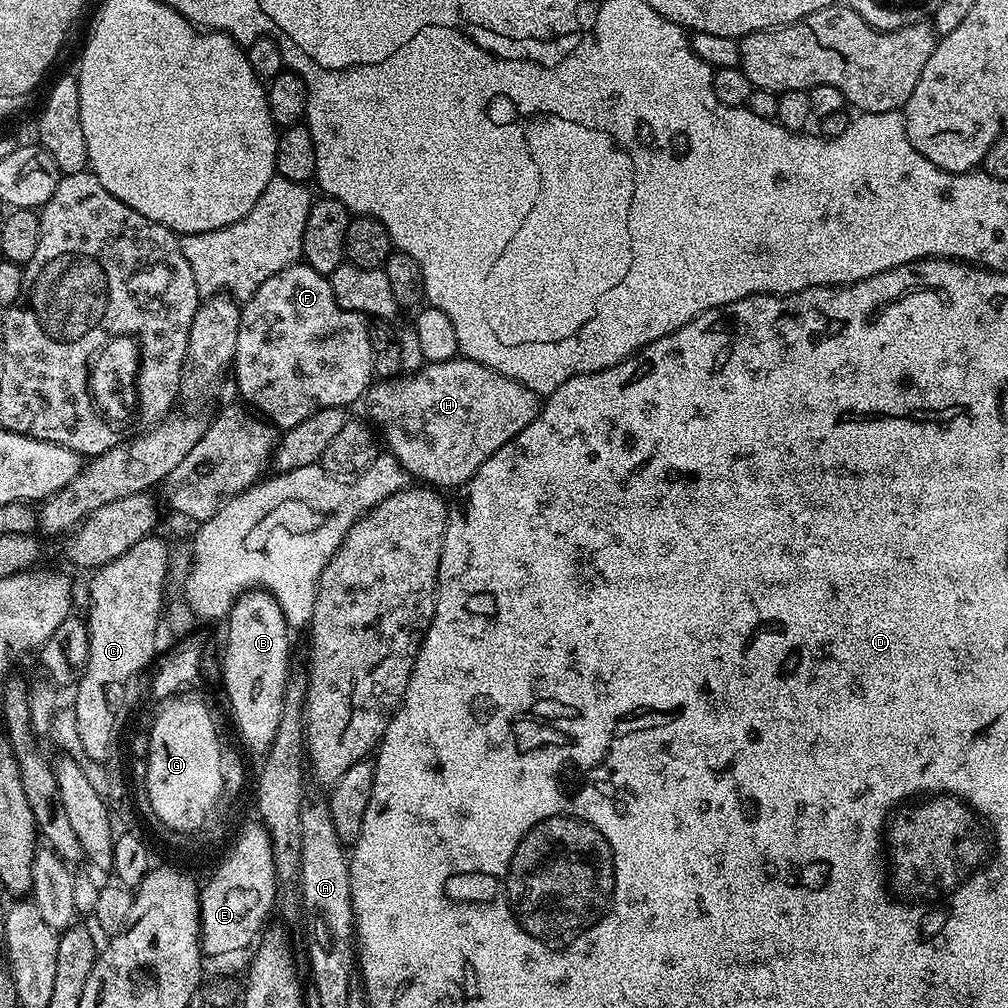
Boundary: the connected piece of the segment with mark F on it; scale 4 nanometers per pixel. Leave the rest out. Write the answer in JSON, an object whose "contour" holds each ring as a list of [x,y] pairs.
{"contour":[[[297,262],[290,265],[286,270],[266,278],[258,290],[248,300],[243,301],[240,310],[240,325],[238,326],[238,346],[236,347],[236,359],[234,361],[234,372],[236,368],[236,388],[240,391],[240,396],[249,409],[255,410],[261,417],[267,418],[277,429],[287,430],[298,426],[298,422],[306,422],[310,414],[314,414],[323,408],[347,409],[348,404],[352,404],[356,399],[363,397],[367,393],[374,380],[372,370],[372,343],[370,342],[370,324],[361,313],[351,312],[342,306],[334,298],[334,290],[329,277],[318,274],[310,265]]]}

